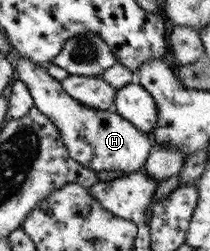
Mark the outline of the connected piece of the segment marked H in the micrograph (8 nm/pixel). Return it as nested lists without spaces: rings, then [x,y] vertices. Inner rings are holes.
[[[19,52],[17,60],[19,80],[26,84],[35,107],[57,125],[69,156],[74,161],[100,174],[116,170],[128,173],[143,168],[153,145],[150,136],[135,128],[115,110],[95,110],[79,104],[63,90],[60,81],[47,73],[46,65],[32,62]]]

